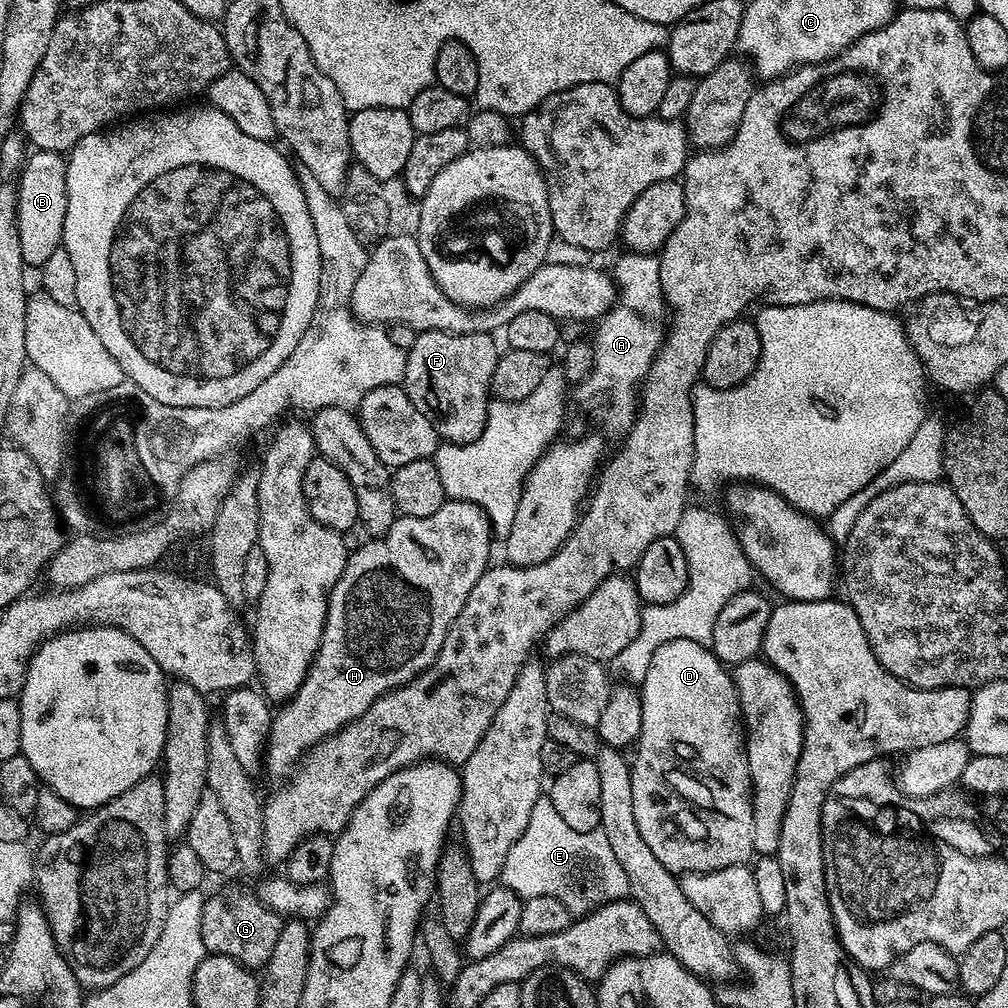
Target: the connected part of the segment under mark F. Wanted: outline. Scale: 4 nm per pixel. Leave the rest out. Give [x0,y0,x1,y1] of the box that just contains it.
[402,332,502,444]

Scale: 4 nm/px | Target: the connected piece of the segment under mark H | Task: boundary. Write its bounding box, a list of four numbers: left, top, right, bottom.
[262,499,494,782]

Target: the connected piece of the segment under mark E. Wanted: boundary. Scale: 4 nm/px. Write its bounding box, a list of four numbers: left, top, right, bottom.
[499,798,629,918]

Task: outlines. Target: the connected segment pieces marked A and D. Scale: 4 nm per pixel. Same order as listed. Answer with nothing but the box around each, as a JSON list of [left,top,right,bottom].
[[575,252,670,434],[630,639,754,876]]

